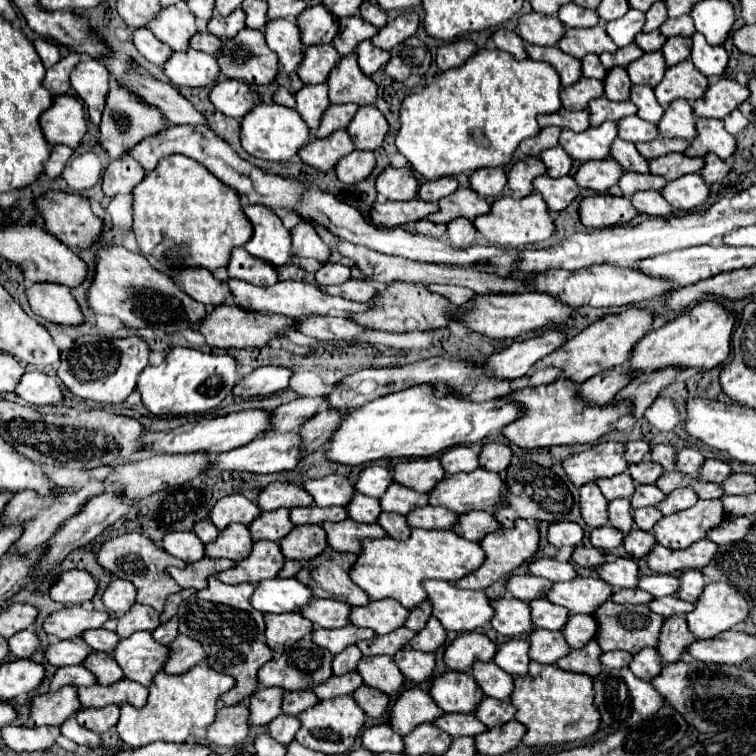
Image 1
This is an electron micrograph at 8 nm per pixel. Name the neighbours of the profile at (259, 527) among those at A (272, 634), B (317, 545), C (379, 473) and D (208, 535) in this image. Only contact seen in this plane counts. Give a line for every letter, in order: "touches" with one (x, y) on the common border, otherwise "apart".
A: apart
B: touches (288, 534)
C: apart
D: apart

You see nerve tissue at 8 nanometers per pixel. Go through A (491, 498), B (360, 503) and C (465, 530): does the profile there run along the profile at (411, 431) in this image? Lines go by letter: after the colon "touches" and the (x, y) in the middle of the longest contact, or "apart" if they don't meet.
A: apart
B: apart
C: apart

